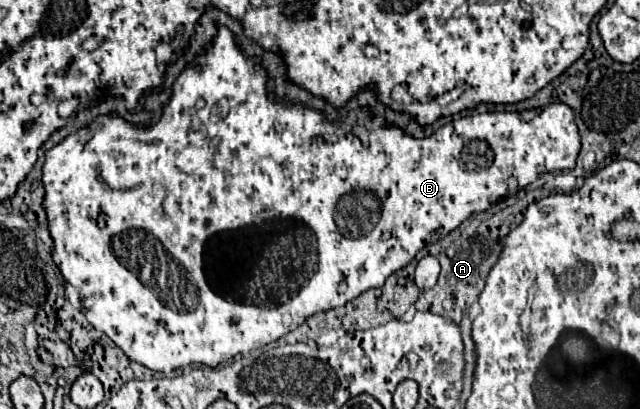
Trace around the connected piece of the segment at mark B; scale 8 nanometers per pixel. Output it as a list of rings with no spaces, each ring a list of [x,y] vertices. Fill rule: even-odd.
[[[226,27],[218,29],[216,39],[212,41],[212,49],[196,61],[200,63],[200,67],[186,67],[176,79],[174,97],[164,107],[162,119],[152,129],[136,129],[130,123],[108,115],[102,125],[94,125],[94,129],[82,129],[52,147],[46,153],[44,163],[44,207],[48,213],[48,229],[54,239],[54,263],[60,267],[64,279],[80,289],[84,301],[82,311],[86,319],[98,331],[106,333],[132,361],[138,361],[152,371],[182,369],[190,363],[216,367],[238,353],[258,349],[276,341],[276,325],[282,323],[284,313],[292,315],[294,325],[302,325],[314,313],[342,307],[348,301],[356,299],[360,293],[382,287],[392,273],[416,259],[418,251],[426,243],[434,243],[440,237],[446,237],[472,213],[482,213],[490,209],[492,203],[514,195],[520,187],[536,181],[542,173],[574,169],[580,151],[580,133],[574,121],[574,113],[564,103],[550,103],[530,121],[524,121],[518,113],[496,111],[484,115],[470,115],[444,125],[426,139],[412,139],[404,135],[402,129],[388,129],[384,127],[384,121],[380,117],[372,117],[372,129],[364,139],[352,133],[340,137],[340,127],[328,123],[322,113],[298,105],[284,105],[272,101],[266,93],[266,73],[260,69],[256,59],[248,59],[242,55],[240,49],[236,49],[234,35]],[[222,99],[228,99],[230,103],[230,111],[226,109],[226,113],[220,113],[218,101]],[[194,117],[200,119],[204,131],[192,129]],[[322,133],[330,133],[330,139],[320,137],[318,143],[310,143],[314,135]],[[172,257],[180,261],[182,269],[172,267]]]

